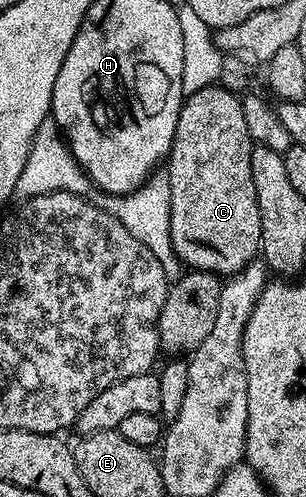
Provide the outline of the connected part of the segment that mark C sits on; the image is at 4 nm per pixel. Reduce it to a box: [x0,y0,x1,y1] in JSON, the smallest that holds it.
[164,85,262,277]

